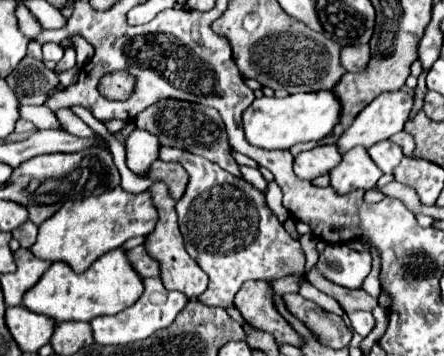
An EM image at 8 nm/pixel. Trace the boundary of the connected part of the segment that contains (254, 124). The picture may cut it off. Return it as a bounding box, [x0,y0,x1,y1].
[243,90,341,150]

